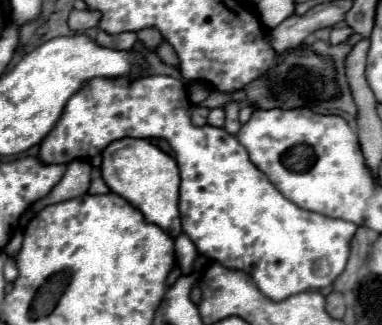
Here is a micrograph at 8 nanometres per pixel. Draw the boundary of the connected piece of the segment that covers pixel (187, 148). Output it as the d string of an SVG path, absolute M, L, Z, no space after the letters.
M141 76L137 80L131 80L131 78L95 78L91 82L85 84L83 90L79 90L65 106L57 126L49 132L49 136L41 142L41 150L39 150L39 158L41 162L45 164L69 164L71 160L91 160L95 158L103 148L107 148L111 142L115 140L121 140L121 138L165 138L173 152L175 152L175 160L181 170L181 202L179 202L179 210L181 210L181 222L183 222L183 232L193 240L193 244L197 246L197 252L227 266L227 268L235 268L235 270L243 270L247 272L257 288L265 294L265 296L271 296L271 300L285 300L287 296L293 296L293 294L299 294L299 292L305 292L305 290L319 290L319 288L325 288L329 286L343 270L345 270L345 264L349 260L349 252L351 252L351 240L357 232L357 224L353 222L347 222L347 220L337 220L337 218L329 218L329 216L323 216L323 214L317 214L317 212L309 212L309 210L303 210L299 206L295 206L291 200L287 200L271 182L269 178L249 160L247 156L247 150L239 144L239 140L233 136L233 134L227 134L223 128L215 128L215 126L193 126L191 124L191 102L189 102L189 96L187 96L187 90L185 90L185 84L177 78L171 78L171 76Z

